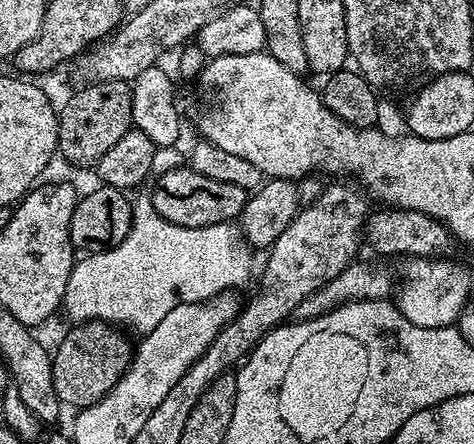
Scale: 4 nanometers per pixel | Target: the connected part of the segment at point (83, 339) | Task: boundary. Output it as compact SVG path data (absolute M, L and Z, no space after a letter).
M87 320L73 326L52 353L55 394L62 405L80 410L99 402L123 378L133 363L134 345L129 345L120 327L104 320Z

